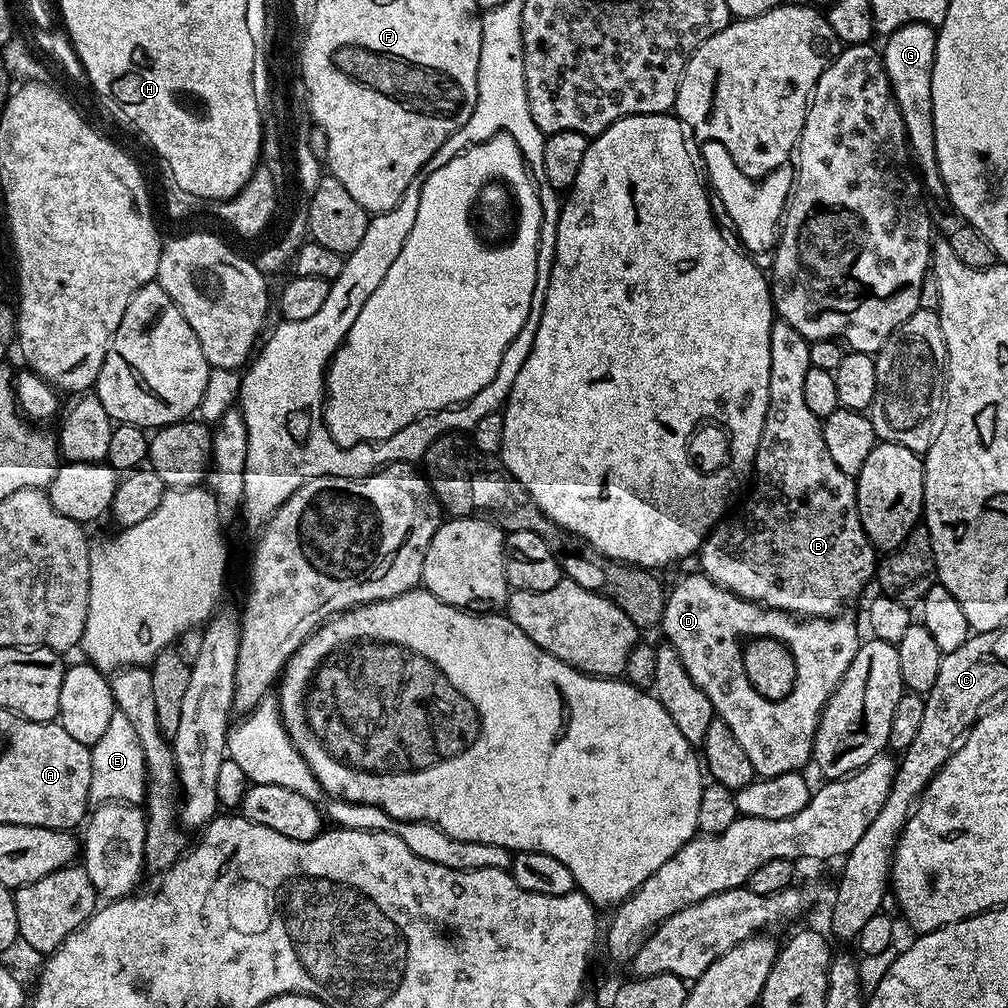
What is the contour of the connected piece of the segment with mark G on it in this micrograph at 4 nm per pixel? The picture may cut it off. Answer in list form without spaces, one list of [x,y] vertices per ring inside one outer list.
[[[903,24],[898,30],[887,33],[888,40],[882,47],[884,69],[892,87],[902,122],[908,135],[908,151],[923,187],[938,198],[944,196],[944,183],[938,170],[938,158],[934,146],[934,102],[932,101],[932,71],[936,57],[937,29],[931,24]]]

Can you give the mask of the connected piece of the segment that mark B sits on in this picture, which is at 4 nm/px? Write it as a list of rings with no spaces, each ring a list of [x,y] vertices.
[[[773,319],[770,330],[770,394],[766,406],[766,422],[762,422],[762,438],[758,442],[756,463],[754,465],[754,481],[756,489],[748,500],[748,505],[737,516],[729,515],[726,523],[721,522],[709,532],[704,544],[700,547],[698,561],[699,571],[709,576],[718,586],[730,590],[734,595],[741,596],[743,600],[753,600],[766,608],[777,608],[779,612],[791,612],[797,618],[831,618],[841,611],[843,604],[848,604],[864,587],[873,583],[878,563],[877,549],[868,541],[866,530],[862,526],[862,518],[858,514],[856,505],[856,481],[851,476],[842,474],[838,466],[834,466],[834,458],[830,458],[830,450],[826,450],[826,442],[822,438],[822,420],[806,407],[805,387],[806,370],[812,368],[810,362],[810,342],[794,326],[790,326],[782,319]]]

